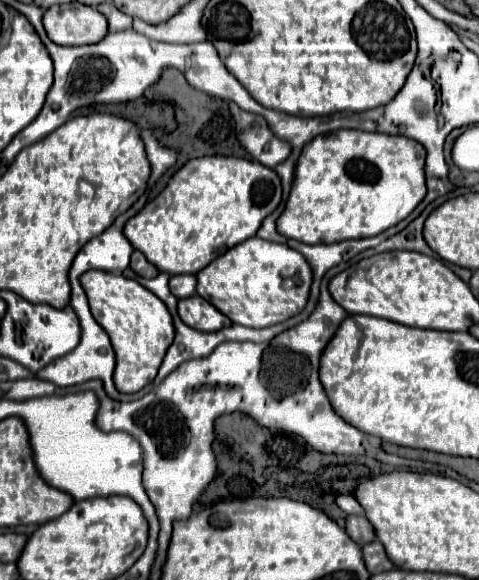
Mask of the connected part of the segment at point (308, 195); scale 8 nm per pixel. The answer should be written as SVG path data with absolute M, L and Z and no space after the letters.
M336 130L320 134L302 148L294 168L292 190L280 218L276 220L276 230L286 238L294 238L304 244L332 244L376 236L404 220L426 196L424 160L424 146L412 138L364 130Z

